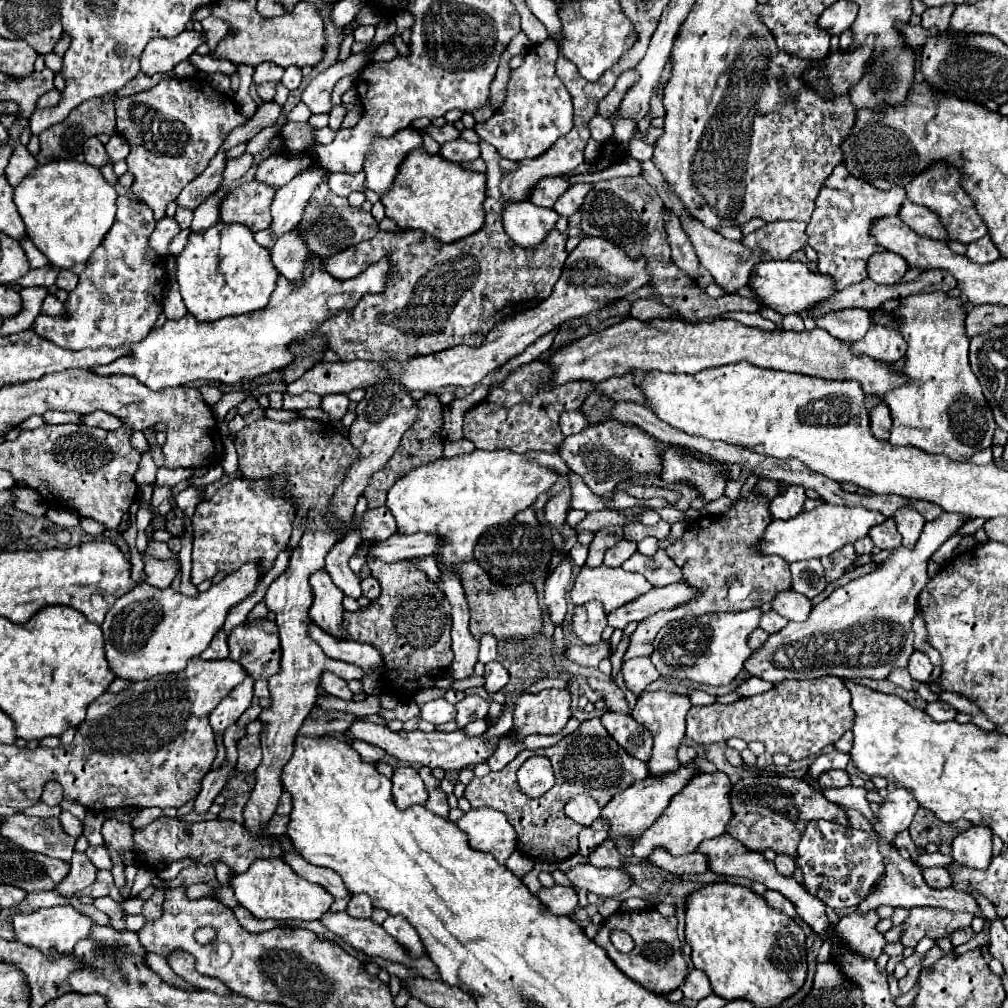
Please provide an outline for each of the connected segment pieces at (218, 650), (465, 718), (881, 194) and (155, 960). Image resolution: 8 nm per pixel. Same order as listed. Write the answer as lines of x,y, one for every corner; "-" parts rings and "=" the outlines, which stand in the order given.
218,630
218,634
212,640
212,644
202,652
202,658
204,660
222,660
222,658
226,658
230,654
226,638
228,638
228,634
224,630
=
472,694
472,696
466,696
462,698
458,704
456,704
456,722
460,728
464,728
468,722
472,720
478,720
478,718
484,718
488,714
488,702
478,696
478,694
=
844,164
834,168
832,176
828,176
824,188
816,196
816,208
812,212
812,220
808,222
806,234
810,246
818,252
818,270
830,274
836,280
836,290
868,278
868,258
876,252
884,252
884,248
880,248
880,244
870,234
870,228
884,216
896,216
904,200
906,192
900,186
880,190
870,182
852,176
=
148,954
148,956
146,956
146,964
148,964
164,982
168,982
168,984
172,984
172,986
180,986
180,988
194,988
194,986
190,986
188,982
180,980
180,978
170,970
166,958
156,956
156,954

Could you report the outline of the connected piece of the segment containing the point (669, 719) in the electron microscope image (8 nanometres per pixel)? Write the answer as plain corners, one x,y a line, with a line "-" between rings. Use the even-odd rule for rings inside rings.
650,692
650,694
642,694
636,702
636,708
632,712
632,718
642,724
644,728
648,728
652,732
652,740
654,740
654,748
652,748
652,756
648,760
648,774
658,778
662,774
672,774
676,772
682,764
676,758
678,746
682,744
684,738
684,730
686,730
686,714
690,710
690,702
688,696
680,696
680,694
668,694
668,692

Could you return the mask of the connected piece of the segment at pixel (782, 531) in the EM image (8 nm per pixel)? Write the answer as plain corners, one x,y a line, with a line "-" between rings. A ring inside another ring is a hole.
822,504
810,512
800,512
798,516
794,516
790,520
772,520
762,534
758,548
760,548
760,554
764,554
764,556
778,554
786,562
822,558
822,556
836,552
844,544
854,544
858,538
866,536
872,526
876,526
880,522
884,522
884,516
874,510

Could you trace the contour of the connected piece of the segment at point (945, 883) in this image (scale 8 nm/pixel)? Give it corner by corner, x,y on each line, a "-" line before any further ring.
926,868
926,870
922,870
922,874
930,888
936,888
936,890
952,888
952,876
948,874
946,868

